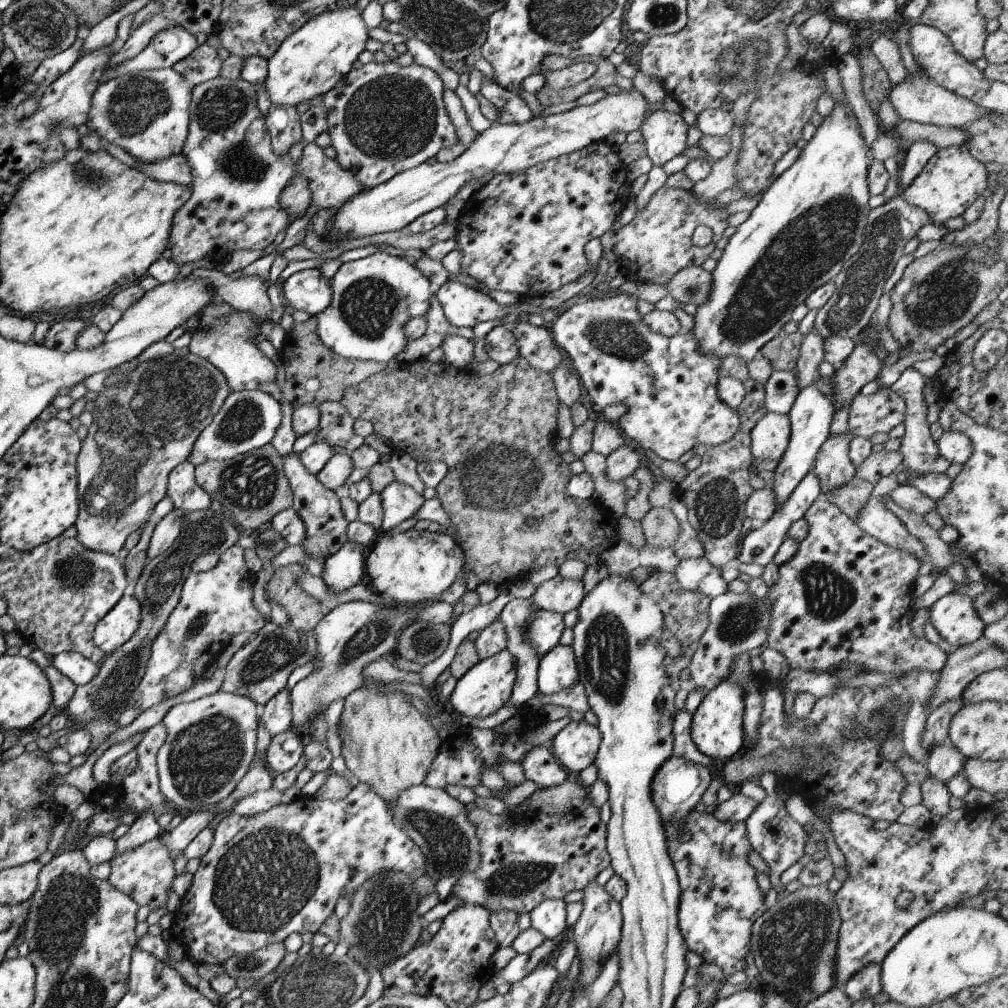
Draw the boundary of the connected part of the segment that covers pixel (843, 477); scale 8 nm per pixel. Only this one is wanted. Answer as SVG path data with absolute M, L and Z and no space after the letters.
M849 432L839 436L828 435L819 447L811 469L819 480L821 495L847 484L854 477L854 464L847 454L852 437Z

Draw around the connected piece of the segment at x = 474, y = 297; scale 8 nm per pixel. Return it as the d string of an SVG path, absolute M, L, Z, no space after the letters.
M447 279L434 294L444 317L454 328L473 328L479 322L495 320L511 312L517 313L517 303L500 305L487 294L469 288L457 280Z

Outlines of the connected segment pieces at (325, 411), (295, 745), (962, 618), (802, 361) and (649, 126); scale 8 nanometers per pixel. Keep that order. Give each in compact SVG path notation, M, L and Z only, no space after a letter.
M322 402L317 406L317 410L319 418L314 442L325 442L332 447L339 446L348 455L364 443L364 438L353 431L351 426L354 420L340 402Z
M285 730L270 738L266 749L265 765L274 773L282 773L293 768L301 758L302 739L290 730Z
M954 591L939 598L928 609L931 626L937 630L939 636L951 647L956 649L959 646L971 644L982 636L985 624L975 612L972 598L969 596L957 594Z
M815 330L803 335L803 340L799 347L798 359L794 368L795 378L797 378L797 388L803 390L805 386L813 386L813 380L821 378L817 366L823 359L823 339Z
M653 111L644 118L639 130L652 166L662 167L683 152L687 128L680 113Z

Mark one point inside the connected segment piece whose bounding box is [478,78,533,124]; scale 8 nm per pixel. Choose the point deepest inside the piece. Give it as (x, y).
(510, 108)

